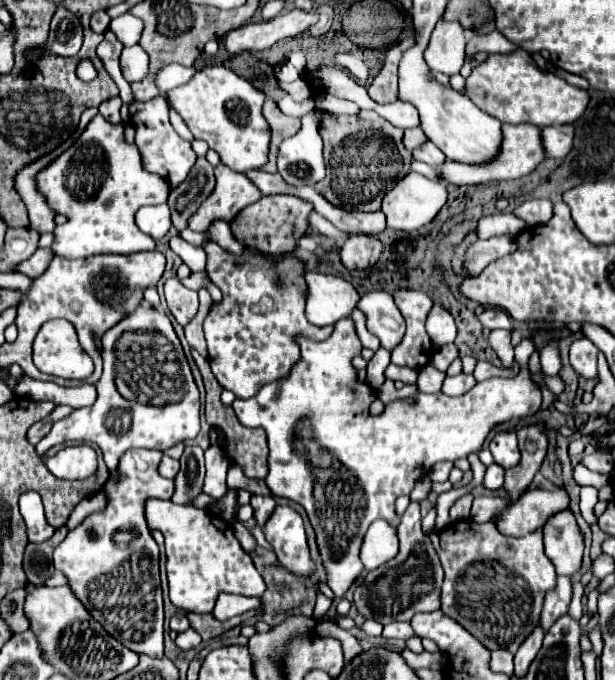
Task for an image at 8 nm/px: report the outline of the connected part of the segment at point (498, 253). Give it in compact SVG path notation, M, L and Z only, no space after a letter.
M498 236L490 240L478 240L466 250L464 266L470 276L478 276L490 262L510 254L514 250L514 238L512 236Z

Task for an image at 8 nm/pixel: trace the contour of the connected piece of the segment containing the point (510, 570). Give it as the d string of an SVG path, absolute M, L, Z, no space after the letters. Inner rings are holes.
M470 520L450 524L442 532L432 532L430 540L444 568L444 586L442 586L442 612L460 622L472 636L476 636L488 650L510 650L516 654L518 646L532 634L540 624L540 612L546 592L556 586L556 572L550 558L544 554L542 530L536 530L532 536L512 538L498 532L492 522L474 524Z

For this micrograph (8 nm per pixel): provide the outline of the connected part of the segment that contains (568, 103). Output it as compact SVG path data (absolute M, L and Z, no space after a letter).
M522 48L510 54L488 54L488 58L472 70L466 86L466 96L470 96L480 110L508 124L530 122L542 128L554 124L574 124L578 118L582 118L590 102L586 90L570 86L552 72L540 70L530 52Z

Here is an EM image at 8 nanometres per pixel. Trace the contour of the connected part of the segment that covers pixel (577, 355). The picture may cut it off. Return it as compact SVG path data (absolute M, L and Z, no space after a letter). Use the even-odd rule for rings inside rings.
M588 338L574 340L570 348L570 364L582 378L596 378L596 354L598 348Z

